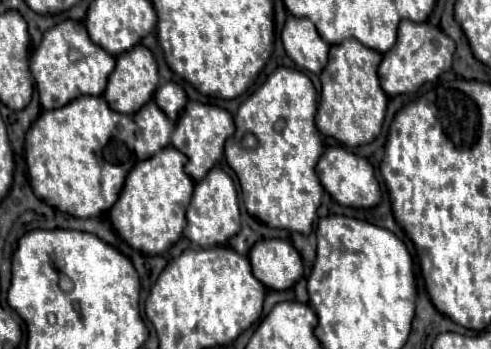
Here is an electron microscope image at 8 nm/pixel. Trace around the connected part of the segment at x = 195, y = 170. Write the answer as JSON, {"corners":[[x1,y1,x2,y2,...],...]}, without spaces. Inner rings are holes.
{"corners":[[190,101,190,105,186,105,182,117,174,127,172,145,188,157,186,173,194,181,202,181,206,177,206,171,210,171,222,159,224,143,230,135,234,135,234,119,228,111,214,105,202,105,202,103]]}

